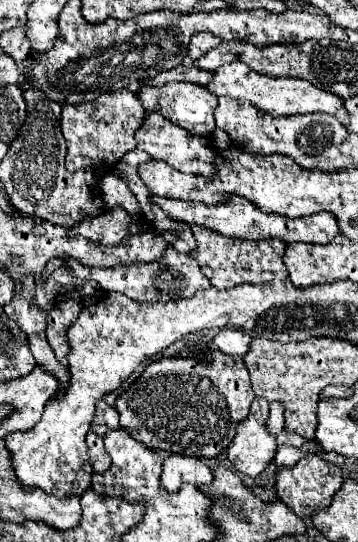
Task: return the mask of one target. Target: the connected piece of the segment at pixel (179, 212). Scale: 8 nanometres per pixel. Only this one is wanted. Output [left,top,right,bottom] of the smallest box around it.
[152,195,340,243]

